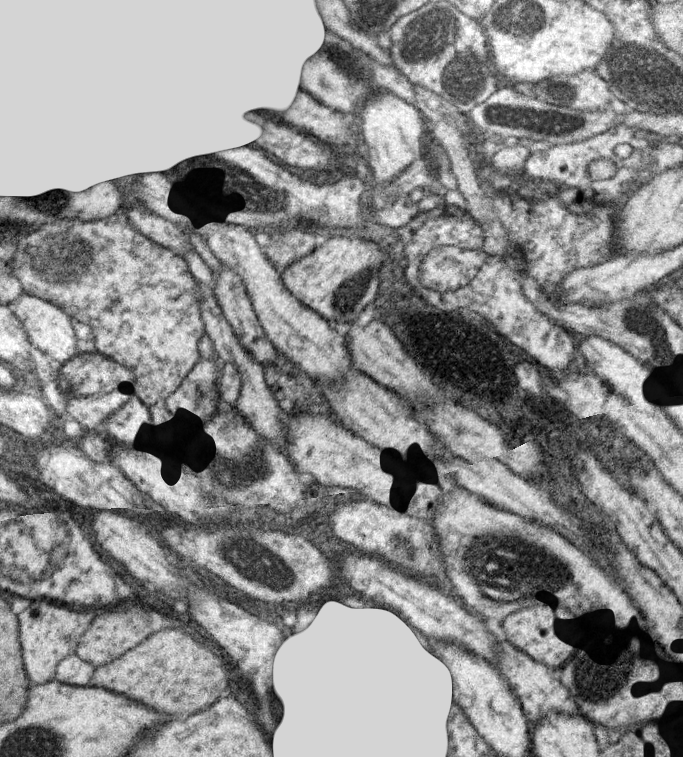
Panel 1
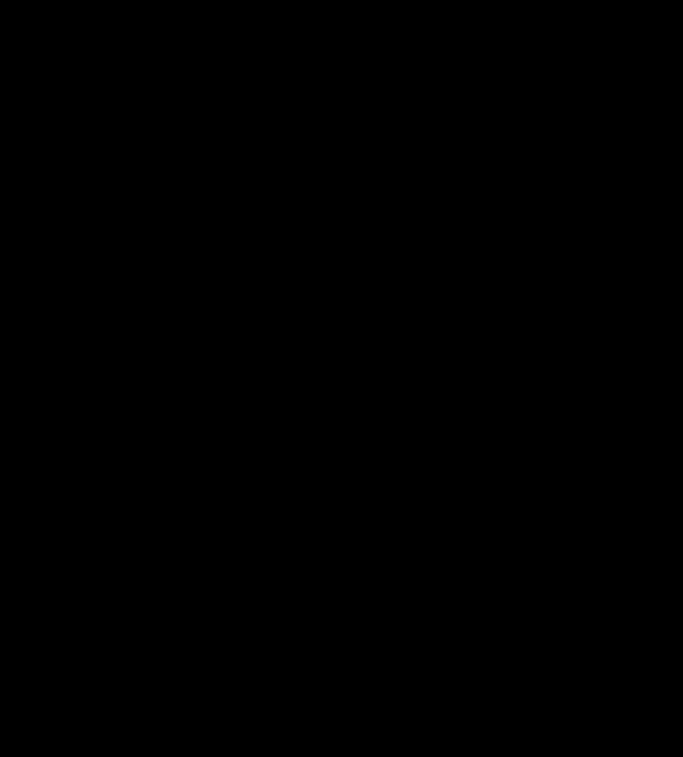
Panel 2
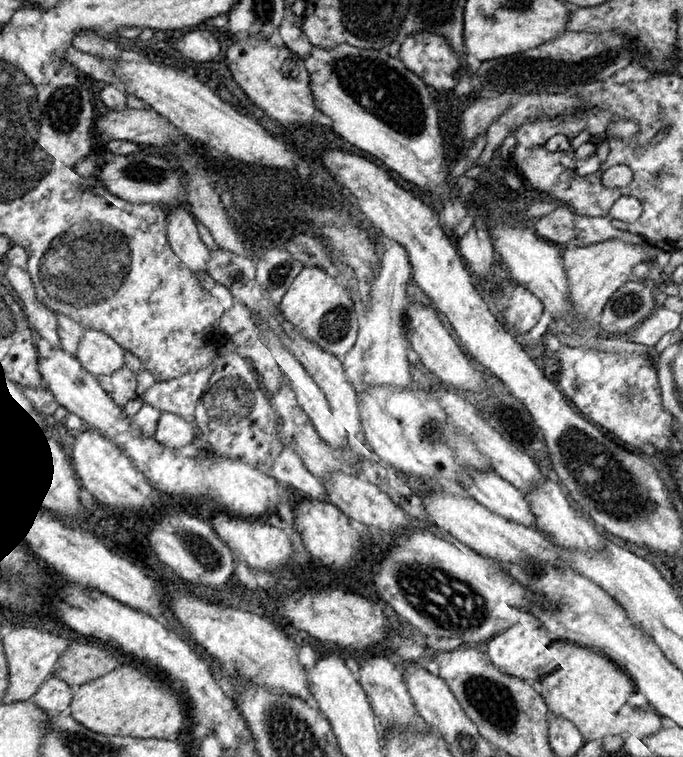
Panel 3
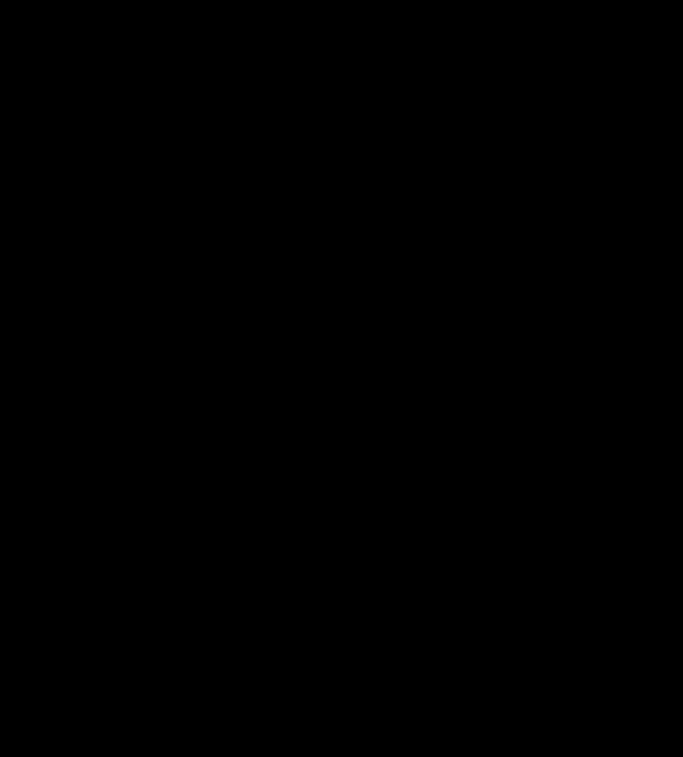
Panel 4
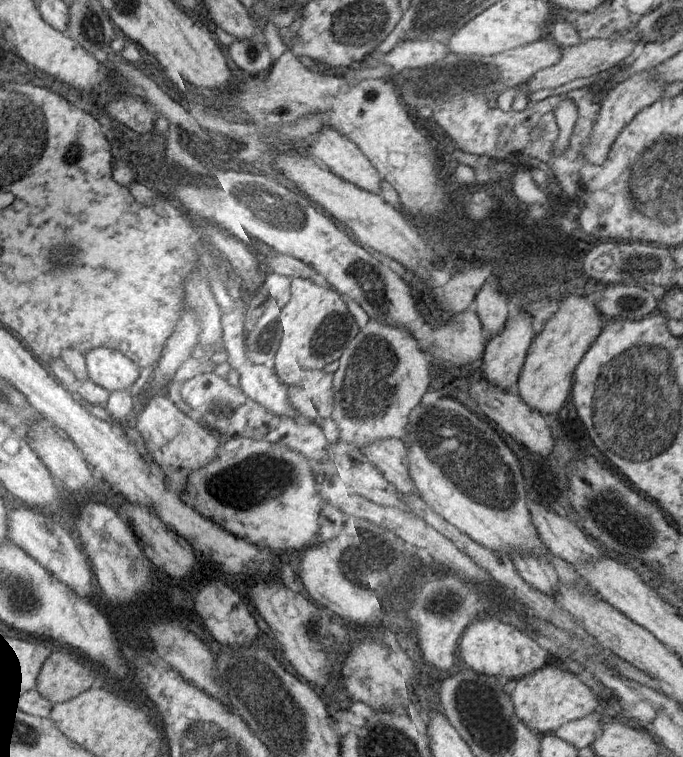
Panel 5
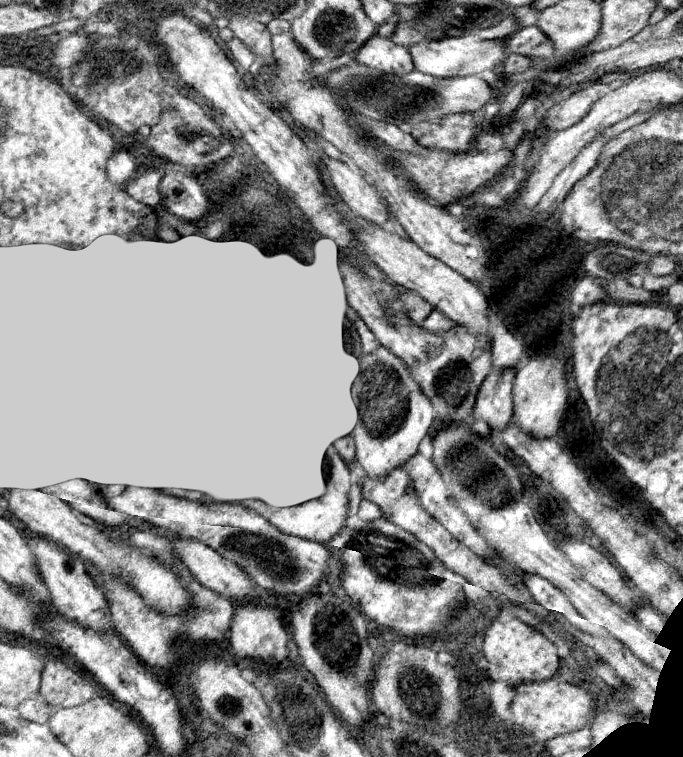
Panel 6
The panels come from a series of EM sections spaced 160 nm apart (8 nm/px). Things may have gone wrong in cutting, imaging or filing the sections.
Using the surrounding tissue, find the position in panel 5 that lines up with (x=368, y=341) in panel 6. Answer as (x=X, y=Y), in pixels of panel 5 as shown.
(x=364, y=334)

